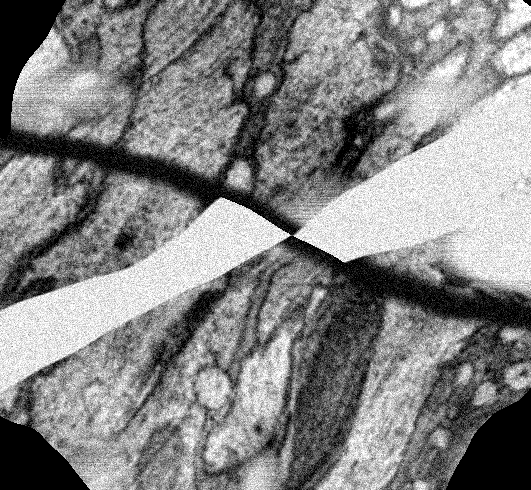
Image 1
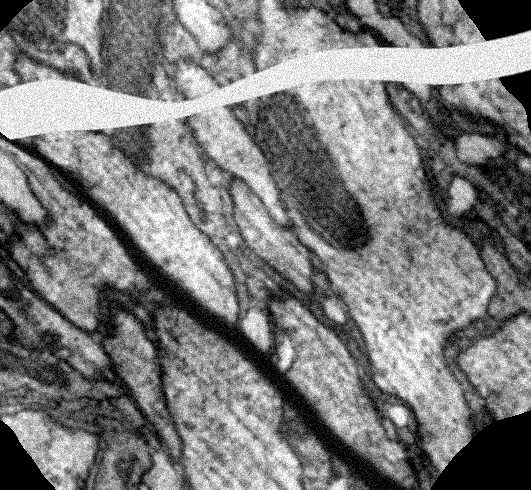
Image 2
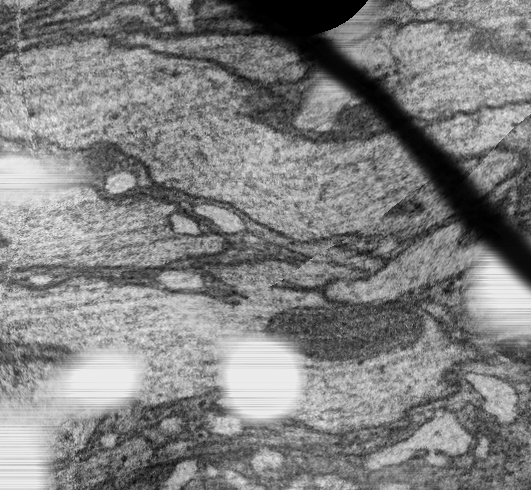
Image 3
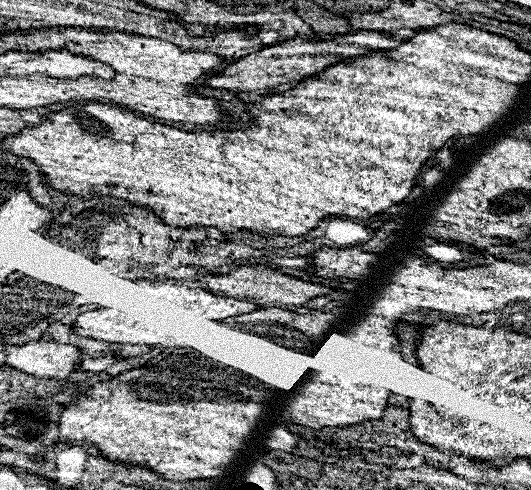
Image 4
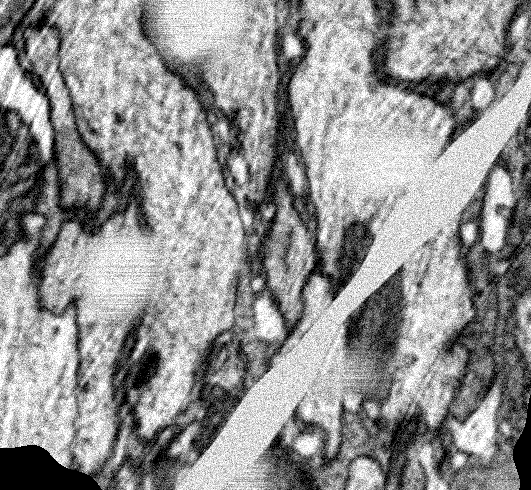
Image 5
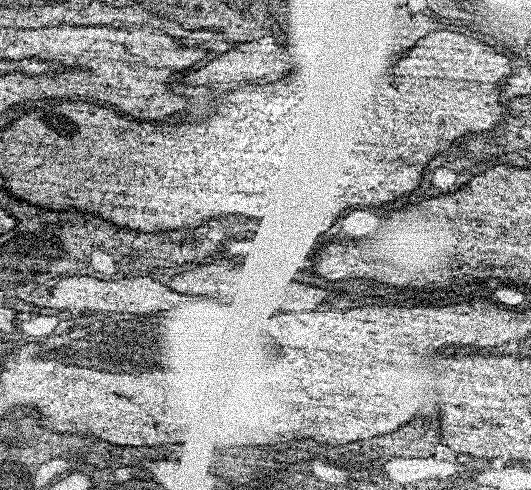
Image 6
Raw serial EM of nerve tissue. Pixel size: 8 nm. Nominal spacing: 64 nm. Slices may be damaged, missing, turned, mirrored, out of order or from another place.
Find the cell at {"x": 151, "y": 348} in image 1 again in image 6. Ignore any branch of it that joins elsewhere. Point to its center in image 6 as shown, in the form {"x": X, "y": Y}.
{"x": 258, "y": 144}

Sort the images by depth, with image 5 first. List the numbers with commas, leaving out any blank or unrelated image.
5, 3, 2, 4, 6, 1

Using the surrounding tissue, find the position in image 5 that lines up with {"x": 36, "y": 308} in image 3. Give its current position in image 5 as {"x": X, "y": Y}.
{"x": 327, "y": 52}

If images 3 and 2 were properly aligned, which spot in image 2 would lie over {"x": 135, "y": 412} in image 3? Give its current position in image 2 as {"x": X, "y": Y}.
{"x": 508, "y": 291}

